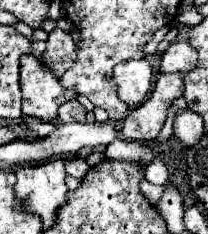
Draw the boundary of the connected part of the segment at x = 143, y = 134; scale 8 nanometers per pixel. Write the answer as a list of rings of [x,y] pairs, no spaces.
[[[161,73],[151,97],[137,109],[133,109],[123,121],[123,137],[127,141],[149,143],[155,141],[165,125],[167,109],[175,97],[183,95],[183,75],[181,73]]]

